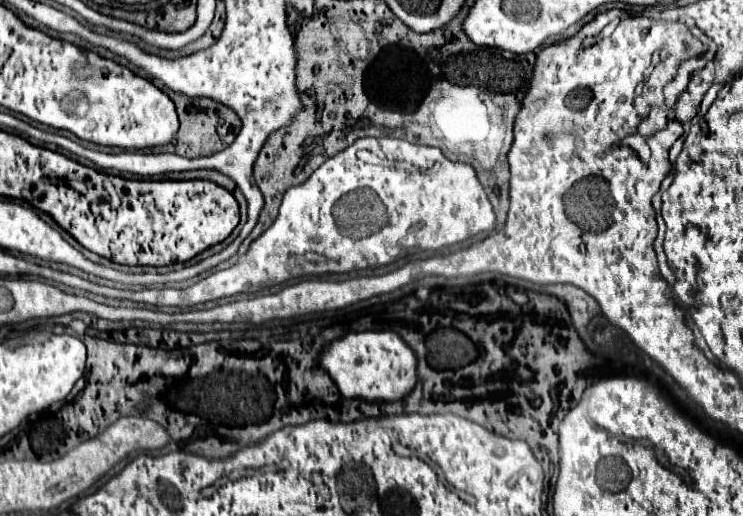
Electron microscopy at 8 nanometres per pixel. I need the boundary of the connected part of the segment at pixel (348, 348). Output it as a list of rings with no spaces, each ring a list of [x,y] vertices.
[[[361,331],[335,339],[321,353],[321,363],[345,399],[399,401],[417,383],[417,355],[393,331]]]

